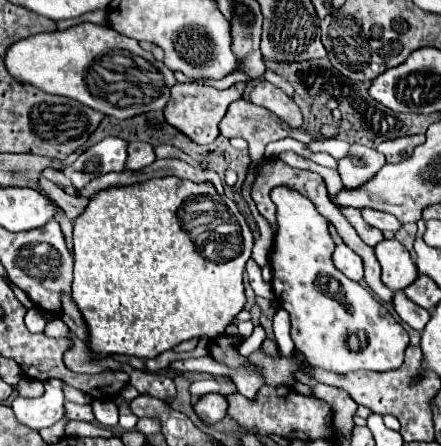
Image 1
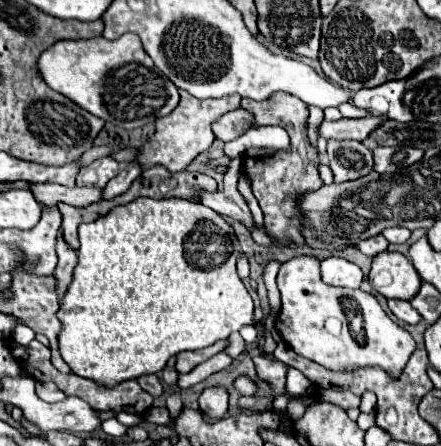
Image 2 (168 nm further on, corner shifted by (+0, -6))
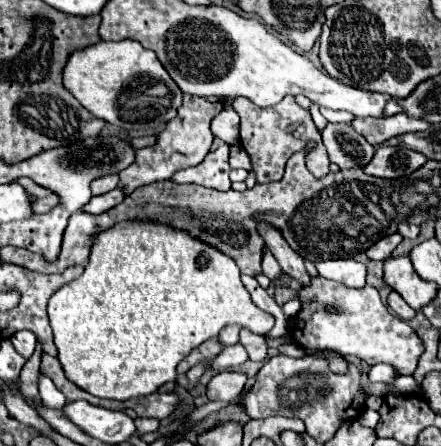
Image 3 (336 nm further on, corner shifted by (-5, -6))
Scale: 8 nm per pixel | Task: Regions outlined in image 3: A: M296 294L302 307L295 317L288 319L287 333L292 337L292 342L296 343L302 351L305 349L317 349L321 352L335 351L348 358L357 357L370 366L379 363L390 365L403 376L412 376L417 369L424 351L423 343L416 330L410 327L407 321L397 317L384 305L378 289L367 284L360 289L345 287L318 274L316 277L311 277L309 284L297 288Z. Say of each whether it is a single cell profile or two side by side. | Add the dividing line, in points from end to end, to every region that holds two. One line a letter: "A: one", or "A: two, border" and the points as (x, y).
A: one

